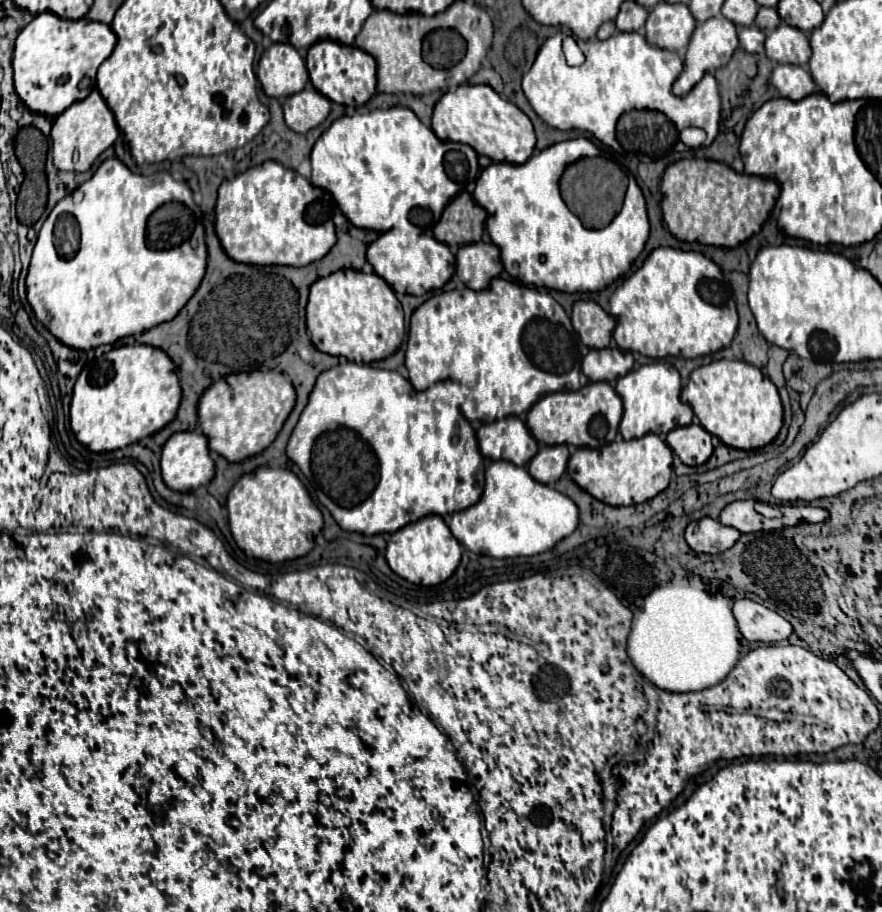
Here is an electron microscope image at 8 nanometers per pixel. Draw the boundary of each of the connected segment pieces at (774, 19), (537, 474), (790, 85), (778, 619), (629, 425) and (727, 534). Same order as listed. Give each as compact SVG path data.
M759 8L759 14L755 18L755 26L761 28L765 34L773 32L781 24L781 18L777 14L777 8Z
M565 444L559 446L541 446L537 456L529 462L529 474L541 482L553 486L567 468L569 448Z
M777 64L771 76L773 86L781 92L783 98L789 100L801 100L815 90L815 82L811 74L795 64Z
M737 600L733 614L741 634L749 642L779 642L793 634L791 622L753 600Z
M653 362L639 366L637 370L621 376L615 384L617 394L623 400L623 420L621 420L621 436L625 440L641 438L649 432L665 438L667 432L679 426L687 426L693 420L691 406L683 404L681 394L681 376L677 368L669 362Z
M701 518L697 522L691 522L685 530L685 540L695 552L705 554L721 554L729 550L737 540L741 532L733 526L723 526L719 520L713 518Z

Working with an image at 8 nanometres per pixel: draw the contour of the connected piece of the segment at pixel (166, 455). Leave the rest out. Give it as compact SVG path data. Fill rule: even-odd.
M177 432L163 448L161 472L165 472L165 484L171 490L191 492L199 486L207 486L215 476L205 434Z

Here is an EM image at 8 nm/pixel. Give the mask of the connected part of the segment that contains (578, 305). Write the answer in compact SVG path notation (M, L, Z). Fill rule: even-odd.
M579 300L573 306L573 328L581 342L589 348L605 348L611 344L615 320L593 300Z

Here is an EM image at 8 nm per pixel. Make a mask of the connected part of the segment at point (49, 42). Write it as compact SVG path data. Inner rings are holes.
M51 12L37 14L15 42L13 70L19 98L33 112L47 116L61 114L73 102L89 96L99 64L111 56L115 44L117 36L107 24L97 24L89 18L63 20Z

